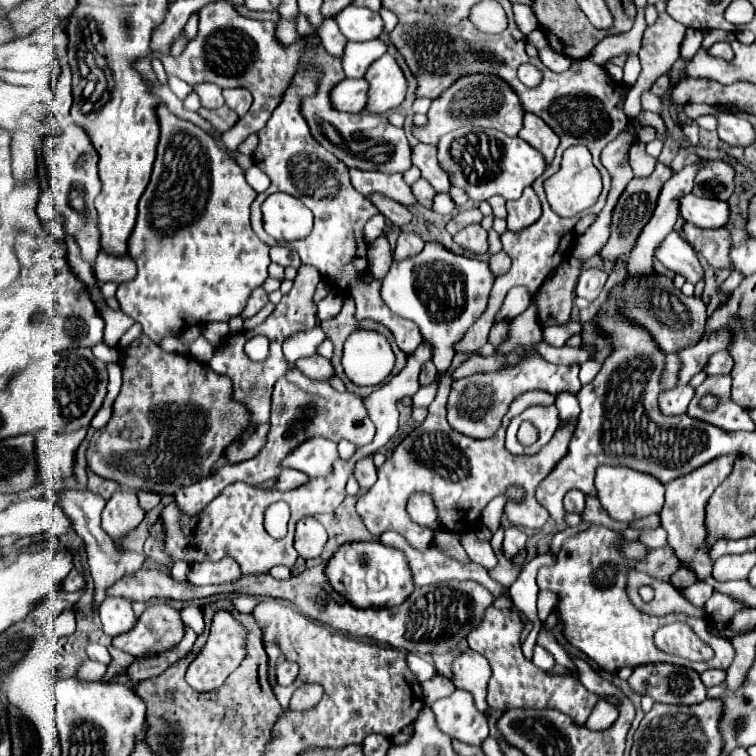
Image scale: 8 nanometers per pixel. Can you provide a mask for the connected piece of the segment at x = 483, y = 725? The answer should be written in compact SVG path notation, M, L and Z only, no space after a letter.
M456 690L454 694L436 700L430 708L436 714L440 730L450 738L480 746L488 736L486 716L474 708L474 698L466 690Z

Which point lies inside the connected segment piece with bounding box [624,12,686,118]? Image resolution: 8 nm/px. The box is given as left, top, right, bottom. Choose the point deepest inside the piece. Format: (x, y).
(660, 49)

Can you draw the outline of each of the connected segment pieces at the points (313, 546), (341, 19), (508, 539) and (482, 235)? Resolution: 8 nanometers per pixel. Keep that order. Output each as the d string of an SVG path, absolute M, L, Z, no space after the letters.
M306 516L306 518L298 520L294 548L304 560L318 558L322 554L326 540L328 540L328 534L326 534L324 526L314 516Z
M346 6L334 18L342 30L342 34L352 42L364 42L378 38L384 30L384 22L378 12L370 12L364 6Z
M508 526L506 528L506 536L504 536L504 554L506 558L516 556L520 550L524 550L526 546L526 532L518 526Z
M470 224L462 228L456 236L454 242L460 244L462 248L474 252L476 256L484 256L488 252L488 232L480 224Z

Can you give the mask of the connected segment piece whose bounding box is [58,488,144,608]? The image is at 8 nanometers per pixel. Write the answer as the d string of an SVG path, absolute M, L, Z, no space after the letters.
M64 488L64 490L58 490L58 498L60 498L60 504L64 508L64 512L72 518L72 526L76 530L76 534L88 544L86 546L86 552L88 552L88 566L90 566L90 574L94 578L94 584L96 584L96 594L94 594L95 607L100 606L100 602L103 602L106 598L106 586L112 584L114 580L120 580L124 574L132 574L136 572L138 568L142 568L144 564L144 556L142 554L136 554L136 552L116 552L114 550L114 542L110 540L110 536L100 528L100 514L102 514L102 508L106 504L106 500L90 490L74 490L74 488Z

